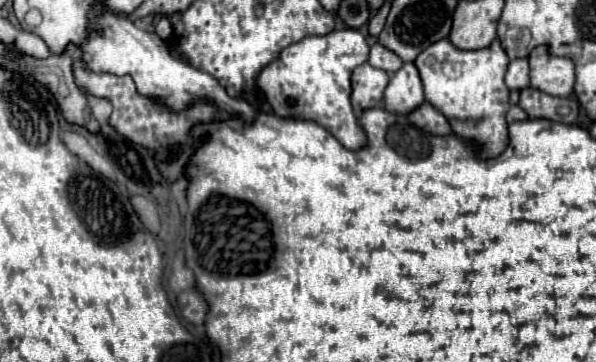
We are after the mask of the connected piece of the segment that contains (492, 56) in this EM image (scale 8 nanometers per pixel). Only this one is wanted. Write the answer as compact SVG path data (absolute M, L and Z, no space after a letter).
M440 39L440 43L432 43L432 47L422 51L414 59L414 65L420 73L426 101L448 117L452 131L458 137L480 143L480 157L496 157L506 149L506 111L510 91L504 85L504 73L508 67L508 57L498 39L492 41L492 47L478 51L462 51L448 39Z

